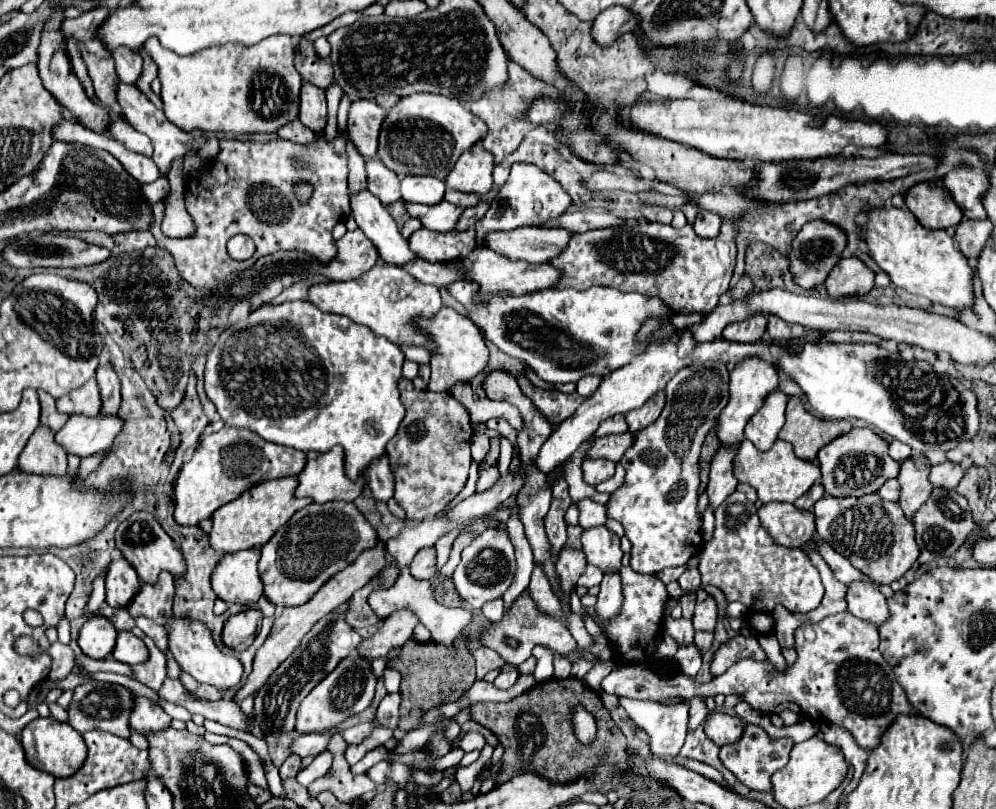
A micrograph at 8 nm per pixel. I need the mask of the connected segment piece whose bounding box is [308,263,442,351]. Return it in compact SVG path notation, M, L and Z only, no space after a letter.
M376 263L370 271L366 271L358 279L316 283L308 289L308 301L326 313L346 315L356 323L368 325L376 335L386 335L386 339L390 339L396 345L410 343L434 351L428 337L424 337L420 331L412 327L412 319L434 315L434 311L442 307L440 291L432 285L416 281L412 275L408 275L404 269L396 265Z

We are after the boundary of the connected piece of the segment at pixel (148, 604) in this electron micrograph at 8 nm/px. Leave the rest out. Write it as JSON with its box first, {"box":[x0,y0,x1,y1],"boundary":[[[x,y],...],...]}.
{"box":[128,571,174,625],"boundary":[[[162,571],[158,575],[158,581],[154,585],[142,583],[140,591],[128,605],[130,615],[146,615],[148,619],[164,625],[166,619],[172,615],[172,597],[174,597],[174,577],[168,571]]]}

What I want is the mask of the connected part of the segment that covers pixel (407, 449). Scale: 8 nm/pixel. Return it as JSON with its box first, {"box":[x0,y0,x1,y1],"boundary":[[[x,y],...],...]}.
{"box":[386,377,470,519],"boundary":[[[400,377],[398,381],[400,401],[406,409],[406,415],[398,427],[398,433],[388,441],[386,453],[390,455],[392,473],[394,473],[394,499],[406,511],[406,519],[426,519],[440,513],[464,487],[468,479],[470,467],[470,417],[468,411],[450,395],[450,393],[434,393],[434,391],[418,391],[412,381]]]}

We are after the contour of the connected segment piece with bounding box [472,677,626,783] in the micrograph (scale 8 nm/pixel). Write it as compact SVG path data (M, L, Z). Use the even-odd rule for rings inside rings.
M574 677L550 679L538 683L534 689L522 693L520 697L514 697L508 703L476 703L472 705L472 719L494 731L498 741L504 745L502 771L498 777L500 783L526 771L546 773L548 779L558 779L558 781L578 779L578 775L592 771L592 767L598 765L602 757L606 757L608 763L614 765L614 769L626 767L624 733L612 721L600 695ZM576 703L584 703L586 709L596 715L598 735L592 745L582 745L574 737L574 729L570 725L570 707ZM566 767L568 767L568 775L566 775Z

